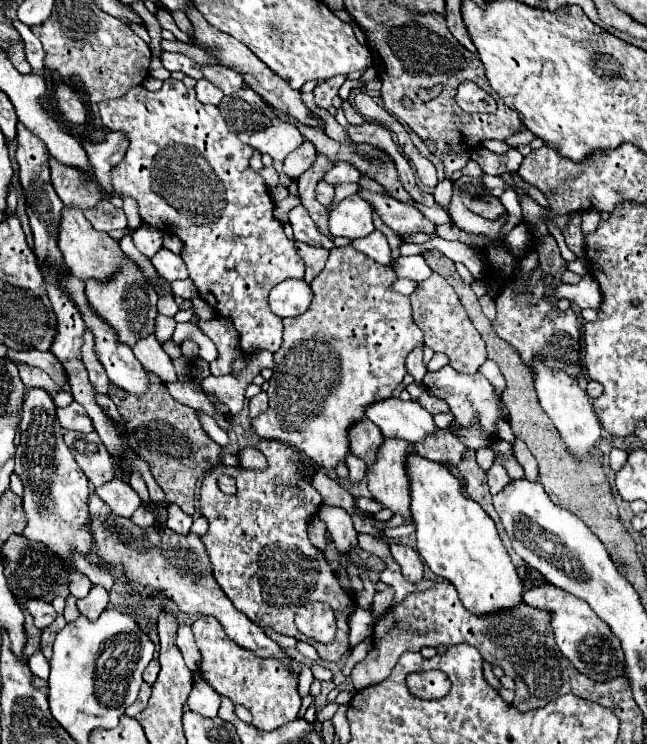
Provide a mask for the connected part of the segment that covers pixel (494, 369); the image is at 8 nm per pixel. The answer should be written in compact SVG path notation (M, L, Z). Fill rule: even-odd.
M487 359L487 361L479 367L479 373L481 373L481 375L485 375L485 377L489 379L489 383L491 383L499 393L505 389L505 379L503 379L503 375L501 375L499 367L497 367L491 359Z

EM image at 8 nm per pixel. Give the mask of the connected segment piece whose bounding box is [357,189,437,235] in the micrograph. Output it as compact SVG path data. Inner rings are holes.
M359 189L357 195L361 199L365 199L379 213L383 223L387 227L391 227L397 235L405 235L405 233L433 235L437 231L437 225L427 221L425 215L413 205L399 203L399 201L383 195L383 193L373 193L373 191L367 191L367 189Z

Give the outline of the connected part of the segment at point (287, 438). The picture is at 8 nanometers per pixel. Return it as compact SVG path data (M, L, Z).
M347 245L347 247L333 247L331 249L331 255L329 255L329 261L325 265L325 269L311 281L311 289L315 293L313 297L313 303L309 305L309 309L303 313L303 315L297 315L297 317L287 317L283 319L283 325L285 325L285 331L283 331L283 345L281 349L275 353L275 369L273 369L273 377L269 381L269 389L267 389L267 395L269 395L269 409L255 417L251 421L251 427L253 431L261 437L261 439L275 439L275 441L281 441L281 443L287 443L291 447L295 447L299 453L307 455L317 467L323 467L323 469L335 469L339 461L345 459L345 455L349 453L349 443L347 443L347 427L351 427L351 423L355 423L355 419L363 417L365 415L365 407L369 407L371 403L379 401L379 399L387 399L391 397L391 391L403 381L407 369L405 369L405 355L409 355L411 347L419 347L423 345L423 335L419 331L419 327L413 323L413 317L411 317L411 305L409 305L409 297L407 295L401 295L397 291L391 289L391 285L397 281L395 277L395 271L389 267L389 265L381 265L377 261L373 261L371 257L363 255L361 251L357 251L353 245Z

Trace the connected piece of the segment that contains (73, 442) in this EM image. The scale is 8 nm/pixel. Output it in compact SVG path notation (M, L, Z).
M67 431L65 443L71 449L77 465L83 469L83 473L95 487L115 479L111 455L107 455L107 449L103 447L103 443L99 443L99 435L95 431L87 435Z

